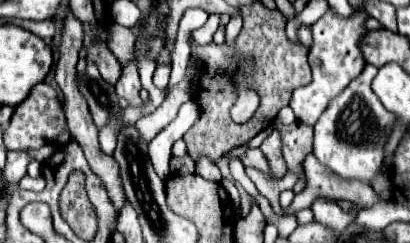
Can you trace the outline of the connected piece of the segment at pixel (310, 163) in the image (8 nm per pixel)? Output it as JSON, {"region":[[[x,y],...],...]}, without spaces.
{"region":[[[306,157],[304,161],[304,173],[310,183],[302,193],[298,193],[282,213],[292,215],[292,211],[300,211],[310,207],[318,197],[330,197],[330,199],[346,199],[352,203],[358,203],[362,207],[372,207],[378,203],[378,195],[372,191],[368,183],[362,183],[358,179],[342,179],[336,173],[332,173],[328,167],[324,167],[316,157]]]}

